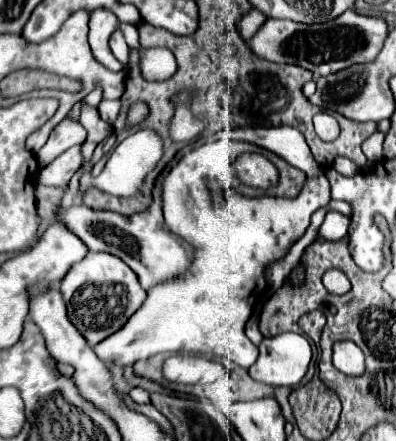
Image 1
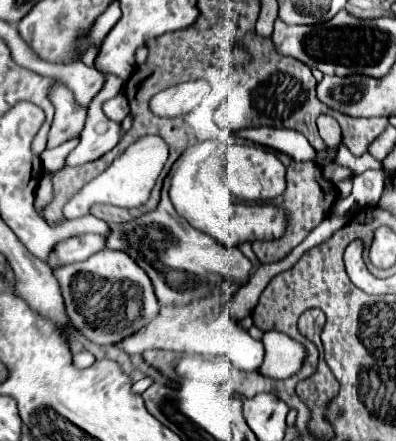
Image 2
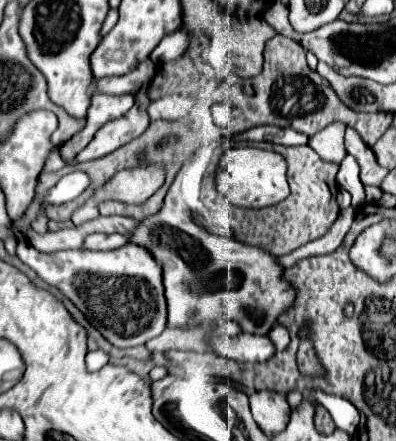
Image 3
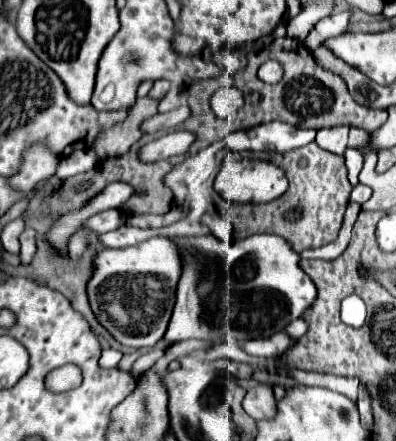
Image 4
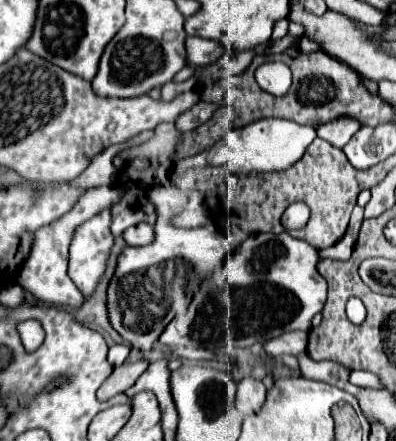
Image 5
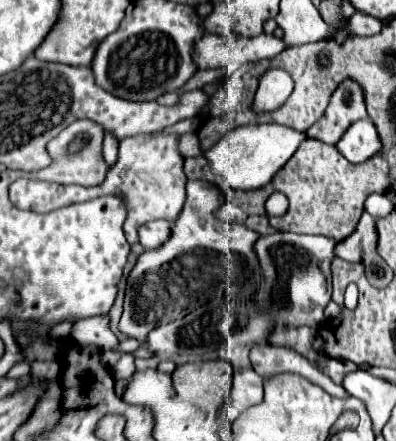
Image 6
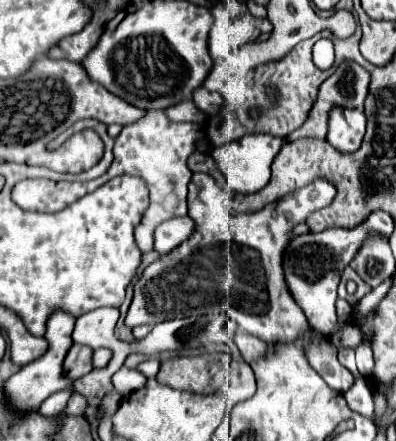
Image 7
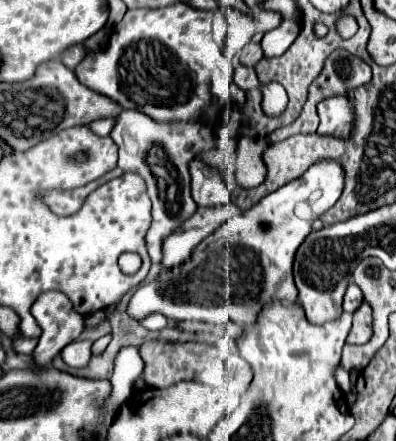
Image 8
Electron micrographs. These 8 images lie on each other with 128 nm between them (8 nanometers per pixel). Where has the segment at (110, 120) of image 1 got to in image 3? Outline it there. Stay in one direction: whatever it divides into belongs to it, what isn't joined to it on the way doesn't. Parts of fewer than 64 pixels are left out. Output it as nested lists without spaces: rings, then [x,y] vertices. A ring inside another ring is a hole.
[[[96,94],[96,96],[92,96],[92,104],[90,104],[90,110],[88,110],[88,116],[86,116],[88,126],[98,130],[102,124],[124,116],[132,106],[134,106],[132,94],[122,94],[122,96]]]

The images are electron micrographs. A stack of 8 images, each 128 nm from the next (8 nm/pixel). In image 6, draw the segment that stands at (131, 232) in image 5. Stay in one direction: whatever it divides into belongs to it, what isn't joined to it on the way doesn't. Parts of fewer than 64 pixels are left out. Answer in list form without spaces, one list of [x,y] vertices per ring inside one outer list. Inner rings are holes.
[[[168,220],[148,222],[148,224],[140,226],[140,232],[138,232],[138,240],[146,250],[158,248],[160,244],[164,244],[168,240],[168,236],[170,236],[170,222]]]

